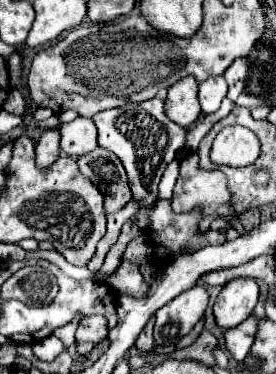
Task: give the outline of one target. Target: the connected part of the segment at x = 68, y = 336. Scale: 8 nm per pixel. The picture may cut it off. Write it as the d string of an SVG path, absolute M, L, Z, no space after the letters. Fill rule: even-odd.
M71 321L71 323L67 323L67 325L59 327L59 329L55 329L55 337L59 337L67 348L75 343L75 331L77 331L77 325L79 325L79 321Z

